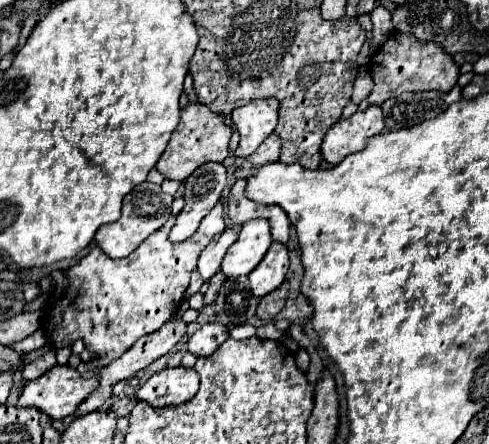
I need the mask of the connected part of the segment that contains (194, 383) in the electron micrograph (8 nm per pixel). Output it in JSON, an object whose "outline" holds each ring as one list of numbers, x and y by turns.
{"outline":[[172,367,152,375,138,391,136,399,152,407,170,407,190,401,198,391,198,373,194,369]]}

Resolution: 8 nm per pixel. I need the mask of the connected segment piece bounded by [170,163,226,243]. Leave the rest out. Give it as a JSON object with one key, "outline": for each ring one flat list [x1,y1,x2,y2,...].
{"outline":[[204,163,184,181,184,209,170,231,170,241,178,243,192,235,200,219,218,203,226,187,226,167,222,163]]}

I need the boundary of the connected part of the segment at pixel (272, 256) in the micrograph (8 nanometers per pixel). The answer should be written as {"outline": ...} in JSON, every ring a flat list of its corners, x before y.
{"outline":[[272,243,264,259,258,263,258,267,248,275,250,277,250,289,256,297,264,297,270,291,274,291,288,271,288,249,282,243]]}

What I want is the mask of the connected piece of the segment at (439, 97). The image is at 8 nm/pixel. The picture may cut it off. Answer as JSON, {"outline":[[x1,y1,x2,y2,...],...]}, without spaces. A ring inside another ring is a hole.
{"outline":[[454,85,452,91,428,91,428,93,402,93,384,101,382,113,388,131,396,131,402,127,420,125,426,119,432,119,446,111,452,103,460,99,460,87]]}

